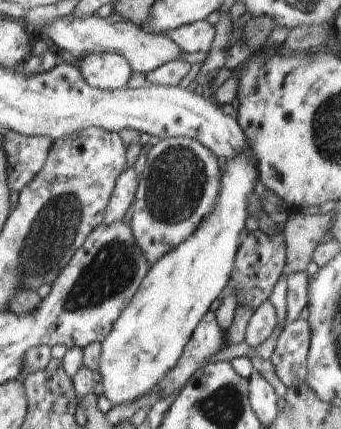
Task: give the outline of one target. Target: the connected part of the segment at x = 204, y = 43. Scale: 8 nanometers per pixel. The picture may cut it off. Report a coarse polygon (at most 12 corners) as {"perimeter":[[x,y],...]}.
{"perimeter":[[206,19],[169,37],[186,52],[207,52],[215,28]]}

